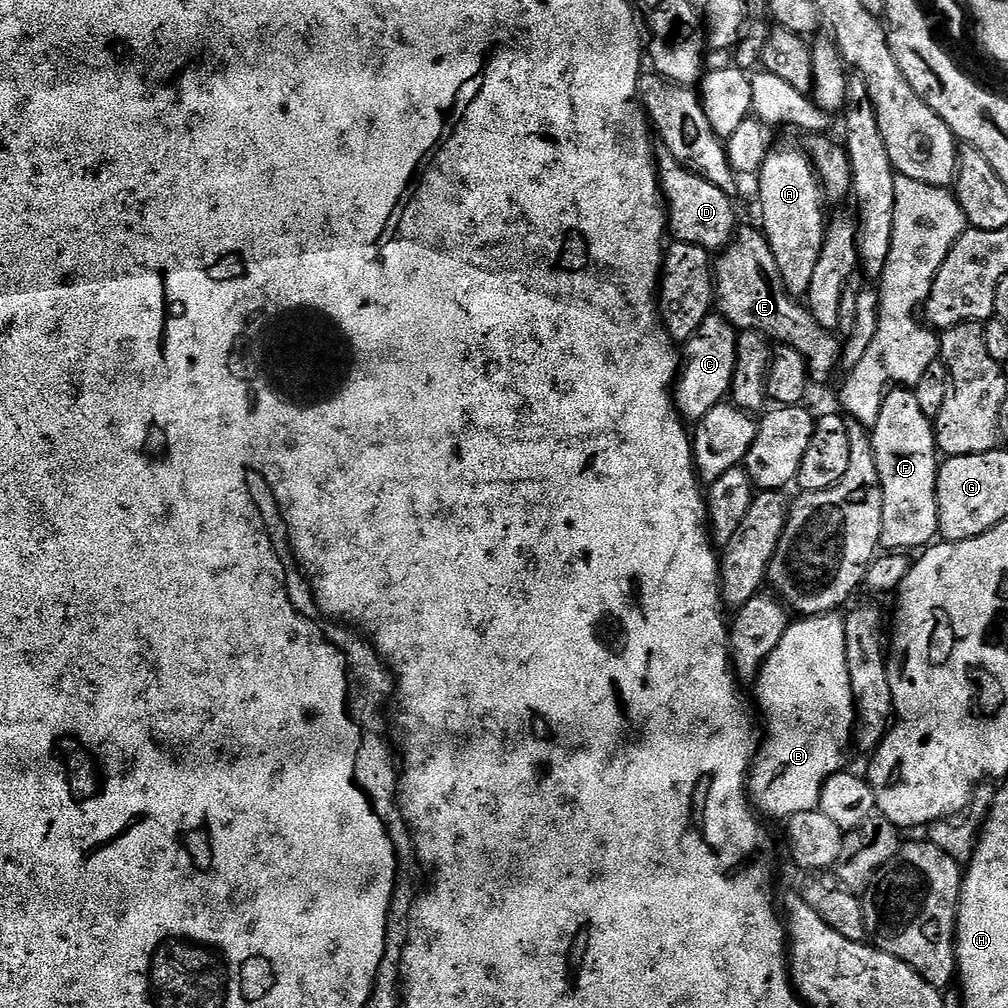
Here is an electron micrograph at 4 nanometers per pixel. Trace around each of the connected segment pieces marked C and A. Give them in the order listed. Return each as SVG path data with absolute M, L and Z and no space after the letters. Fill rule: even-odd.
M713 314L698 326L698 330L686 342L682 352L682 363L674 385L674 403L676 411L685 421L695 422L714 406L725 403L732 390L734 366L736 365L736 338L738 330L731 322L719 314Z
M779 141L770 149L756 179L758 179L758 194L760 196L760 216L764 219L762 231L764 237L768 239L770 250L774 250L774 262L778 262L778 274L782 274L782 282L792 296L807 297L810 282L814 278L814 270L818 266L818 258L822 254L826 227L826 215L824 216L826 197L819 175L801 147L796 148L792 144Z

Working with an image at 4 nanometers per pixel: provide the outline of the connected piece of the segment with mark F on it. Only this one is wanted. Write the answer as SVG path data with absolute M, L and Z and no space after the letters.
M896 386L885 395L878 422L871 425L874 462L882 486L882 534L880 543L888 550L923 549L940 531L936 501L938 449L933 421L918 406L915 391Z

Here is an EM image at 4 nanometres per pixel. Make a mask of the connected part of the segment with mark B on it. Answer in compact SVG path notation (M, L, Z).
M825 612L822 616L806 616L789 623L788 629L782 634L782 642L778 642L776 649L770 654L770 658L760 669L758 683L755 685L756 696L760 699L760 708L764 711L764 720L768 723L768 741L759 745L756 759L752 762L752 769L748 772L748 795L750 803L757 813L768 816L781 816L787 818L802 812L815 812L819 809L822 798L822 786L831 778L835 772L841 771L840 759L844 756L844 751L854 740L854 729L856 726L856 703L852 697L852 687L850 686L850 674L846 666L846 634L844 633L844 616L836 612Z

